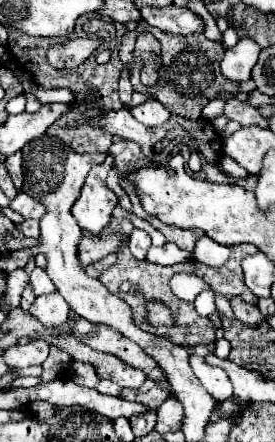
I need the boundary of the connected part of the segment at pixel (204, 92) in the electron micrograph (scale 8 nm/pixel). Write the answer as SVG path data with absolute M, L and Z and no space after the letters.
M141 26L141 30L149 30L159 42L161 42L161 68L159 68L159 80L155 86L145 88L137 82L139 72L131 72L131 84L139 92L149 92L153 94L159 102L165 104L165 108L171 114L183 116L183 112L189 116L189 112L197 114L211 98L215 98L219 92L229 92L233 94L239 84L229 82L221 72L219 72L219 62L223 58L225 48L219 42L207 40L203 34L191 34L191 36L171 36L169 32L159 32L157 28L151 26Z

